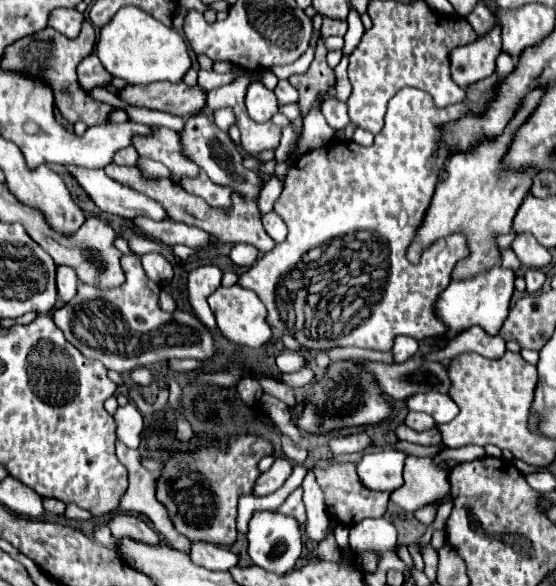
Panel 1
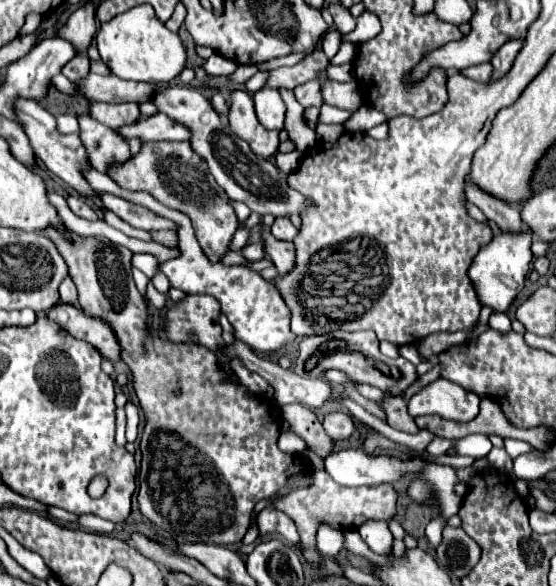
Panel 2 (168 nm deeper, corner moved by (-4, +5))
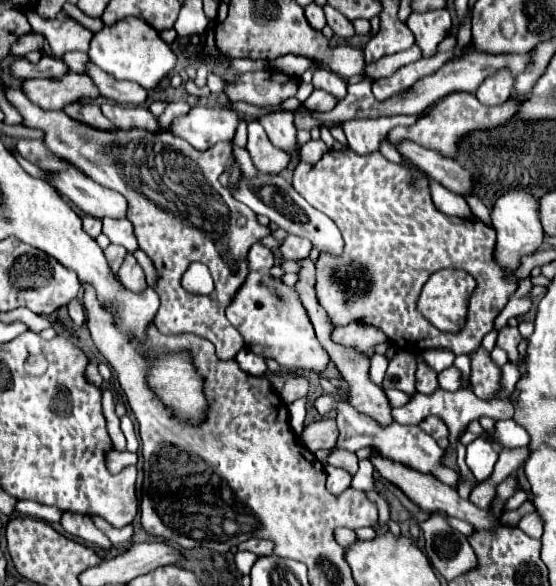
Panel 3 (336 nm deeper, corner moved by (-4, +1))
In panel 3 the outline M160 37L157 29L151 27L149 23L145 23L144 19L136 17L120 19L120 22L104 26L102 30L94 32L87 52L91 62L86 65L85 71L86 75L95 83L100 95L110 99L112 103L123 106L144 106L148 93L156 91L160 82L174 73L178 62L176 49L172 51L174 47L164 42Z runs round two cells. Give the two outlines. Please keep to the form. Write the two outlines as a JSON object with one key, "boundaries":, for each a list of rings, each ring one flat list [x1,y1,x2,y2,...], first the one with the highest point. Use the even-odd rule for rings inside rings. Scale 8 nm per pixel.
{"boundaries":[[[127,17,94,32,87,54,94,65,113,75,113,78,132,81,143,89,154,92,164,78,174,73,178,62,176,49,172,51,174,47,160,37,159,31,145,23,144,19]],[[89,62,86,65,86,75,95,83,102,97,110,99,112,103,123,106,144,106,149,91,132,81,113,78,107,71]]]}

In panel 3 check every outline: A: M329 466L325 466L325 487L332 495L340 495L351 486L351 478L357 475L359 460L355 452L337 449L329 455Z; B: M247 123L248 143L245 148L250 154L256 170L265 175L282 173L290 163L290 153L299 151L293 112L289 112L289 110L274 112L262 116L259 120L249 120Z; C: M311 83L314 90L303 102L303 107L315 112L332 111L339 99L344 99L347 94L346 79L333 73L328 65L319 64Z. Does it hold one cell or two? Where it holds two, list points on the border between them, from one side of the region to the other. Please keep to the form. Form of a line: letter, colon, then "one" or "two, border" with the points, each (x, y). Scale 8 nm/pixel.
A: two, border (329, 465), (332, 464), (343, 468), (351, 477)
B: two, border (259, 120), (258, 122), (267, 138), (276, 147), (282, 148), (289, 154)
C: two, border (314, 88), (326, 90), (338, 99)

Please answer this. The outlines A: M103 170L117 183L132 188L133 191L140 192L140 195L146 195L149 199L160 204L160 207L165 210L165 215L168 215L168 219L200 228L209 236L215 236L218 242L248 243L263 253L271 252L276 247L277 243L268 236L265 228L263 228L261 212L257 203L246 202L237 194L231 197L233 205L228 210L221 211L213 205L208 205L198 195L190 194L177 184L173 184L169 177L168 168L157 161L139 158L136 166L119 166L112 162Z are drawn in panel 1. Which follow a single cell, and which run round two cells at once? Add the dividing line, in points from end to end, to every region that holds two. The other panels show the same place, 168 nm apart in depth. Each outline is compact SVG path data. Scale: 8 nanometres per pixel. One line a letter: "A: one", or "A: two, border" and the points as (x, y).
A: two, border (137, 164), (145, 175), (168, 177)

